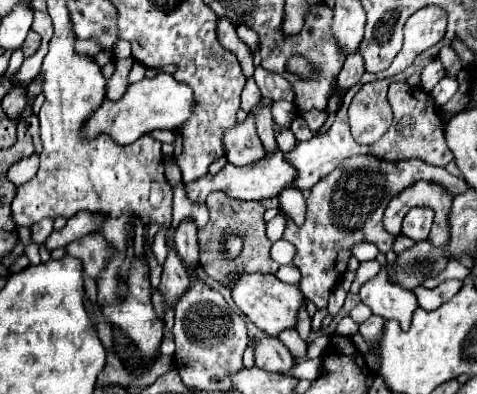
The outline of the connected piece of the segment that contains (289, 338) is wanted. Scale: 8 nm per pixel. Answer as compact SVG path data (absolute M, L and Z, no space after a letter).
M288 329L288 331L280 333L280 341L290 349L290 353L292 353L294 357L298 357L298 359L306 357L306 345L304 345L304 341L300 339L300 335L296 329Z

